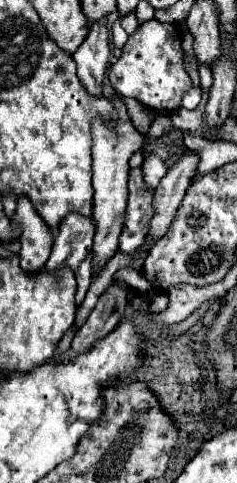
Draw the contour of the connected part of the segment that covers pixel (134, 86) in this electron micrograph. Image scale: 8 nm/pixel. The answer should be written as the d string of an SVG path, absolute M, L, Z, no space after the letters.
M156 18L140 24L134 34L128 36L128 42L122 48L122 56L110 68L112 88L122 96L136 98L146 108L158 114L174 114L180 108L184 92L192 88L190 74L184 68L182 52L182 34L176 24L164 24Z

